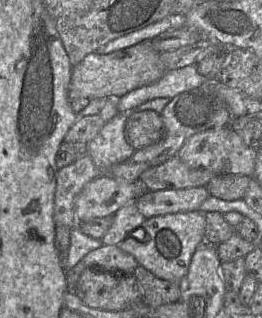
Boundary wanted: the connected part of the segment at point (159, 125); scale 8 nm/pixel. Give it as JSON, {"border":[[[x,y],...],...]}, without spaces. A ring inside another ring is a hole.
{"border":[[[135,109],[128,115],[124,133],[126,141],[139,150],[159,142],[165,134],[165,127],[159,113]]]}

